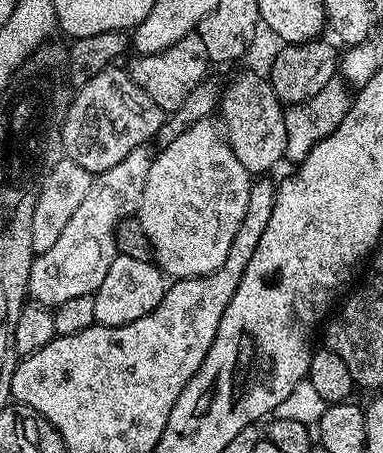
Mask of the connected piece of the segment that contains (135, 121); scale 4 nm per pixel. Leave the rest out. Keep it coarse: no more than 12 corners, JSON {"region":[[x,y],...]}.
{"region":[[130,70],[78,84],[64,156],[100,175],[148,146],[165,113]]}

